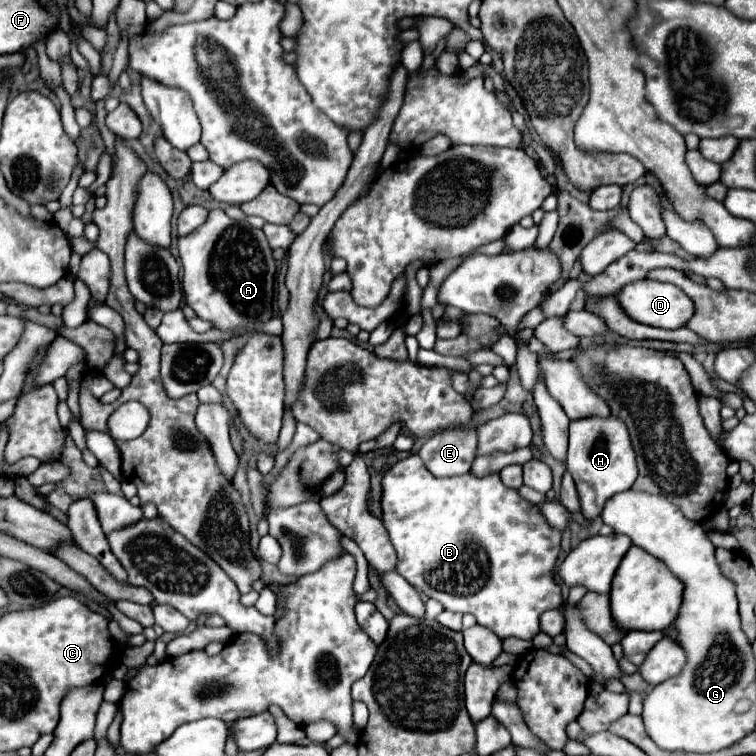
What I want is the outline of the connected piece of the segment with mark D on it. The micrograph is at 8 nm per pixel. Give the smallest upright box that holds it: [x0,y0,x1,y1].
[617,280,695,328]

